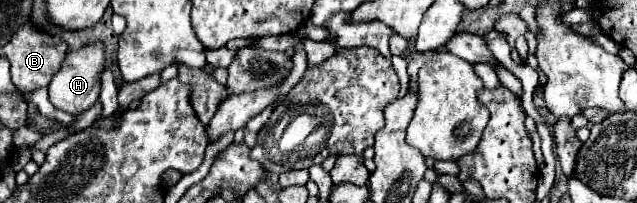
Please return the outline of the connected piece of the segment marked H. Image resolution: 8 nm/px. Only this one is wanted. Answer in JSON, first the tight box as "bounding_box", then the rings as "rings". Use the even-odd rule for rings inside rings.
{"bounding_box":[49,40,107,114],"rings":[[[101,40],[69,52],[63,66],[59,68],[59,72],[53,76],[53,80],[49,84],[51,104],[69,114],[81,114],[81,112],[89,110],[97,102],[99,92],[101,92],[101,72],[105,70],[105,60],[107,60],[105,44]]]}

